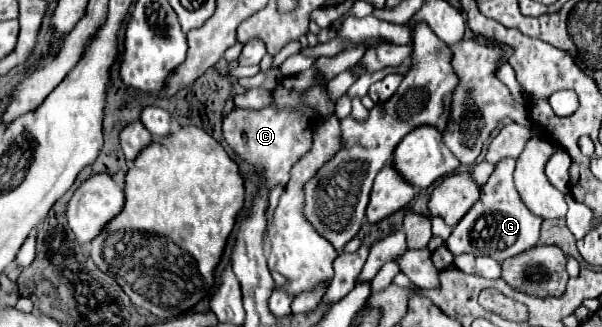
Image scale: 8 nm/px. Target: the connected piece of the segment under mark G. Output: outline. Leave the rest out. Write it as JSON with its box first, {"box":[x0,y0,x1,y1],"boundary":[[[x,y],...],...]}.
{"box":[447,158,541,262],"boundary":[[[505,158],[497,162],[497,168],[489,176],[489,180],[481,186],[479,202],[465,214],[465,218],[453,228],[451,236],[447,238],[447,248],[453,252],[453,256],[461,252],[471,252],[479,256],[495,258],[497,262],[517,256],[529,248],[533,248],[539,240],[541,232],[541,218],[527,210],[527,206],[521,202],[515,186],[513,186],[513,168],[515,160]]]}

